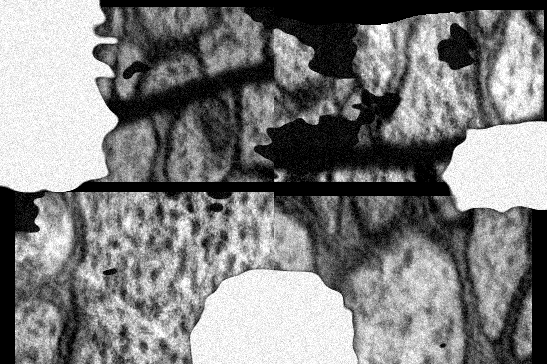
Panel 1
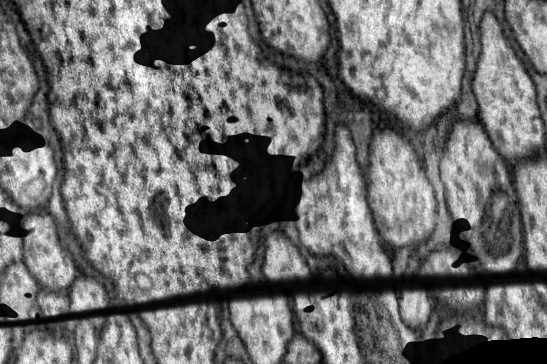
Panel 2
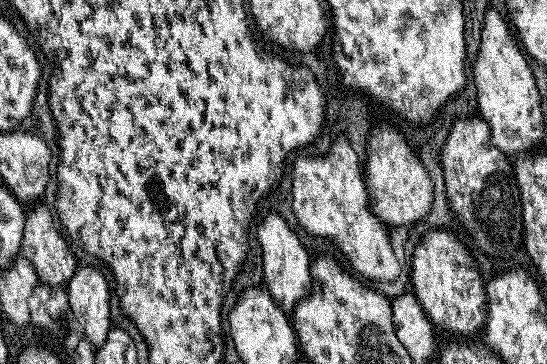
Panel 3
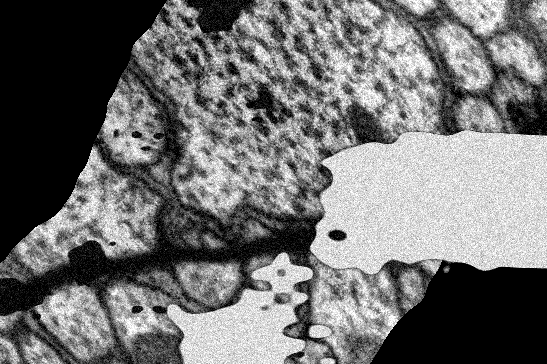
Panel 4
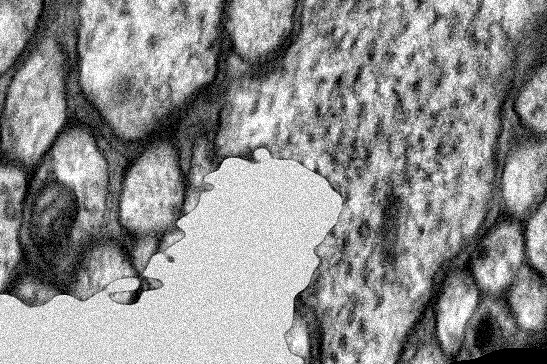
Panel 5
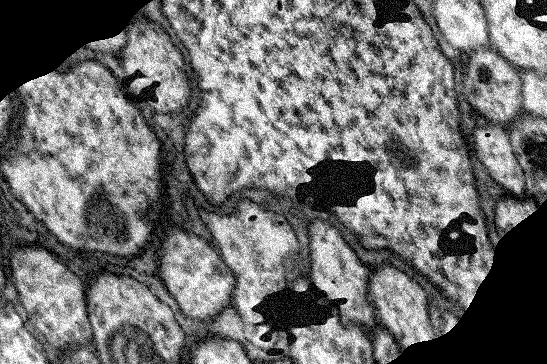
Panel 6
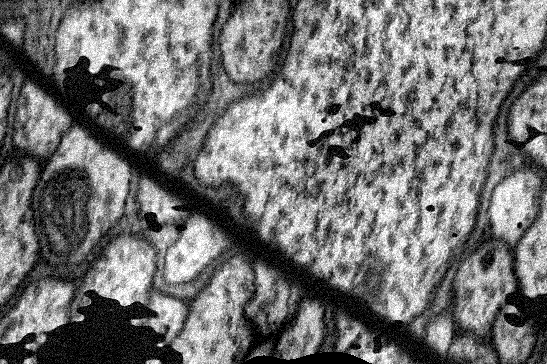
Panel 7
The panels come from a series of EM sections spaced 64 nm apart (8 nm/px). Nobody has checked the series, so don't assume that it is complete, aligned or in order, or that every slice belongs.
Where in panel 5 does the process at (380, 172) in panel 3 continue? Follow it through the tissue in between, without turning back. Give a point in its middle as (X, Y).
(153, 187)

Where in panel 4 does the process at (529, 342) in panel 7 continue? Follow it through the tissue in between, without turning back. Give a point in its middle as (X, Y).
(514, 50)

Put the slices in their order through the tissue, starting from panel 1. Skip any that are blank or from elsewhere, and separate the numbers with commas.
1, 2, 3, 4, 5, 6, 7

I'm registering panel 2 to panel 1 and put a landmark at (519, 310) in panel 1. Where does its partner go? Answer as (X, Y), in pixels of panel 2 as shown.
(518, 39)

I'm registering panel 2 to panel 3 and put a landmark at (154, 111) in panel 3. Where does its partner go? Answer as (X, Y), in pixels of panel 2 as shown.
(155, 124)

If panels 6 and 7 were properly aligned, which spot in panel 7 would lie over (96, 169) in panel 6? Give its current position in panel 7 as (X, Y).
(135, 73)

